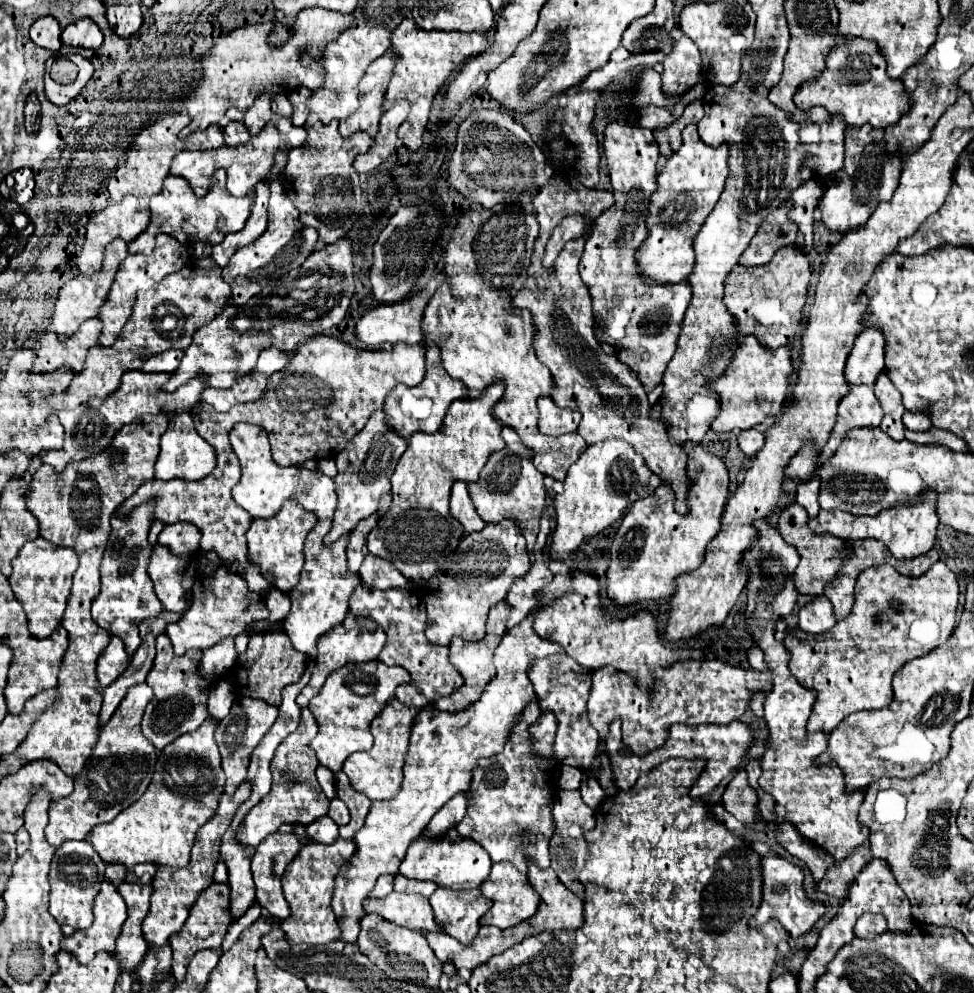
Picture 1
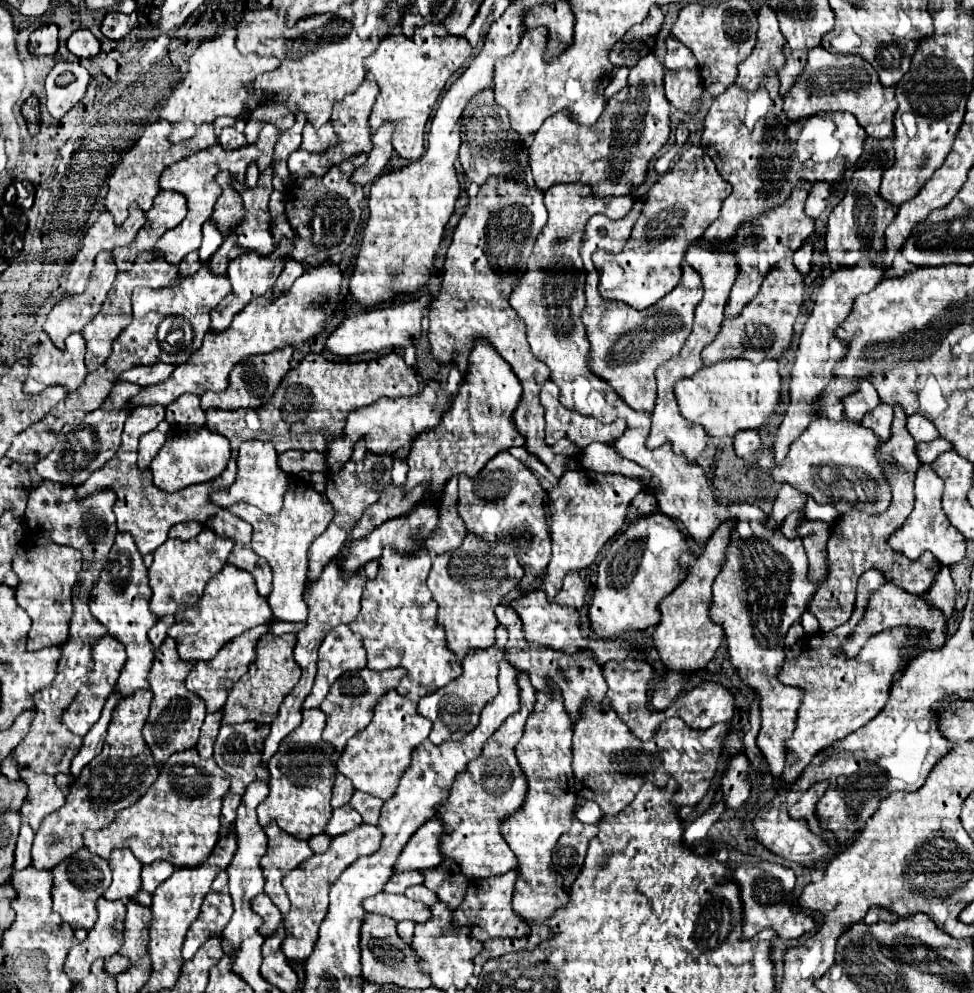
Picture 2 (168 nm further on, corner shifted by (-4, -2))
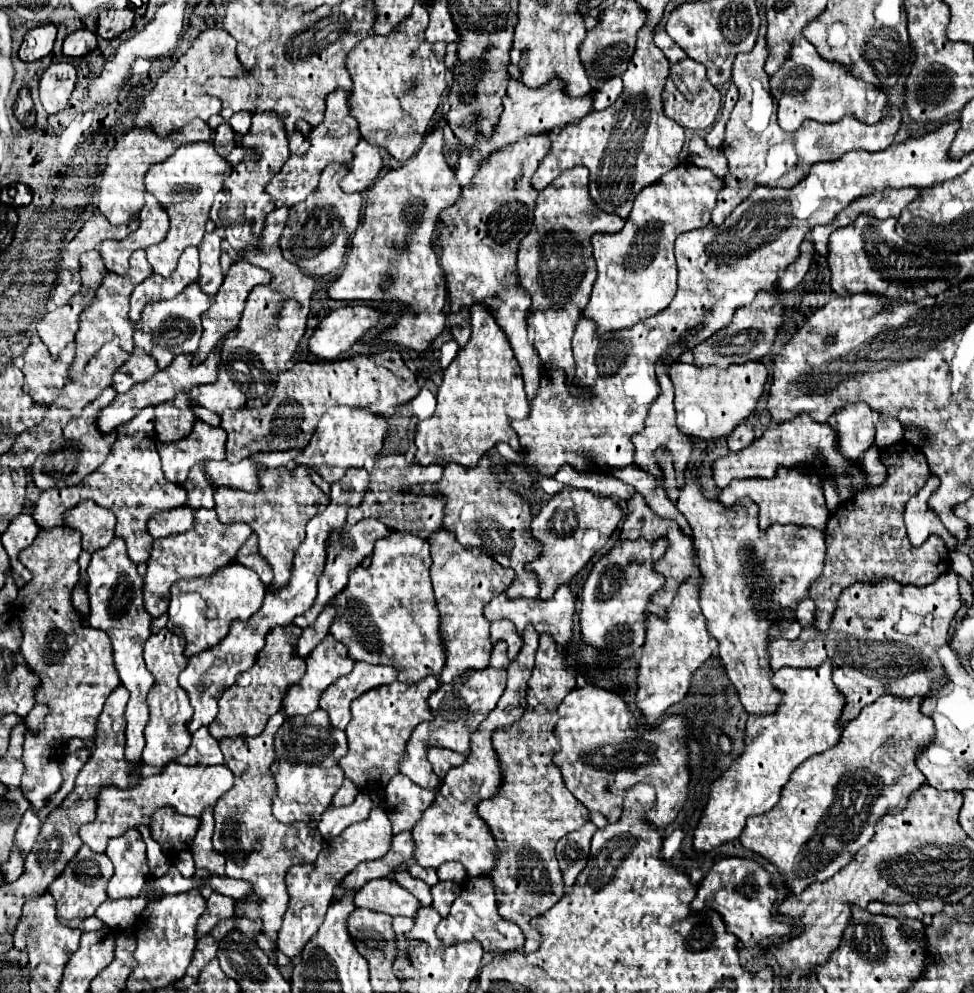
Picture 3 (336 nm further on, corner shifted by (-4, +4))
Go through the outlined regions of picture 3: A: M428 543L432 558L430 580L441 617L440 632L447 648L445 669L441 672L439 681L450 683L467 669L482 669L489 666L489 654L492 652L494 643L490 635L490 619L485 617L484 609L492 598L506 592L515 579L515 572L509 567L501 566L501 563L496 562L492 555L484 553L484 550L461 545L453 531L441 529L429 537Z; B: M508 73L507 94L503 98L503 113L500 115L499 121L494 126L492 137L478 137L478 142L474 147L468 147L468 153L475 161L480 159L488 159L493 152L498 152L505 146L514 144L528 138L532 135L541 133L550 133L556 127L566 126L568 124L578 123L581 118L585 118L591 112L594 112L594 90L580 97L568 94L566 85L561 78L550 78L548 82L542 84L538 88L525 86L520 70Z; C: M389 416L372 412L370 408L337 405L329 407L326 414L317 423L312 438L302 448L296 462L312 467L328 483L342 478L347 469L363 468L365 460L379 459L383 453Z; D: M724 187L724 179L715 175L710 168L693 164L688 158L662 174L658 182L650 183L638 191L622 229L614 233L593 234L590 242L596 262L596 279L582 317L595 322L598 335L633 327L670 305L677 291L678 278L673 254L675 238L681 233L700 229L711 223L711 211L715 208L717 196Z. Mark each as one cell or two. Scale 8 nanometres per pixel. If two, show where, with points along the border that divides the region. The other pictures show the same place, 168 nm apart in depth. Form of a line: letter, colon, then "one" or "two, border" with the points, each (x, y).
A: one
B: one
C: one
D: one

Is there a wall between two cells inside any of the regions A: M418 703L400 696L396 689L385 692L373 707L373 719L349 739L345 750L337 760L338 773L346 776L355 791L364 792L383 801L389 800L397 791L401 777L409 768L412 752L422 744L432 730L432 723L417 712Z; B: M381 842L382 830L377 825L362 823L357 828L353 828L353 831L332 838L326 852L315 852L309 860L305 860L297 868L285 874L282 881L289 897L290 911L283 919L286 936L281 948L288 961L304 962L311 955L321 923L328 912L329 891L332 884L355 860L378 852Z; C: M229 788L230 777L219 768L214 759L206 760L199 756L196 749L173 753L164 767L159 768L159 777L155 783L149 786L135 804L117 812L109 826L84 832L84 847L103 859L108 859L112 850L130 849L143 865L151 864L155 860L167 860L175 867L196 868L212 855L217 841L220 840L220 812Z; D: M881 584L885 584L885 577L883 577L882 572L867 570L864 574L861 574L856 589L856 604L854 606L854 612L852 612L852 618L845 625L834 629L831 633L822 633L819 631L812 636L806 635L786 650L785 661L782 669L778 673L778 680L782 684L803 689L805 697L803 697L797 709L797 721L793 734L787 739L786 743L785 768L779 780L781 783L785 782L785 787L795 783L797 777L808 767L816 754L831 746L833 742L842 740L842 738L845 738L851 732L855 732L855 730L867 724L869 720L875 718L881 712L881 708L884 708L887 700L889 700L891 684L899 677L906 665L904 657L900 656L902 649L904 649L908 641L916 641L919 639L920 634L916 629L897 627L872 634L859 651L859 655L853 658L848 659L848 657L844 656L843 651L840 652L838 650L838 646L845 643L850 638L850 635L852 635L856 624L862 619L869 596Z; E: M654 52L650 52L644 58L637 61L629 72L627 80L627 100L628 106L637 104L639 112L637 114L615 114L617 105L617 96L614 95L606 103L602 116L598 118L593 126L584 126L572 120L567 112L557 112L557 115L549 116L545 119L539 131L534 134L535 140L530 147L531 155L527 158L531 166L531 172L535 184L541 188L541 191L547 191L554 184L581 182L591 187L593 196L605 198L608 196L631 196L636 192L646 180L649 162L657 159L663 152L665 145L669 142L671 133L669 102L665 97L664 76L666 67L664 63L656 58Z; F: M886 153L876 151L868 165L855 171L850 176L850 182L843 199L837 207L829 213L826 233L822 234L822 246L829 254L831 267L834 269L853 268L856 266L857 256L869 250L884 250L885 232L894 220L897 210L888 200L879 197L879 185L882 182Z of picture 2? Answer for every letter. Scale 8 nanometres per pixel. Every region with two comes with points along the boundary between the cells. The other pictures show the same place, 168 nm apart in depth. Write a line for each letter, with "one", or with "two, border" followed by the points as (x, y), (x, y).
A: one
B: one
C: one
D: one
E: one
F: one

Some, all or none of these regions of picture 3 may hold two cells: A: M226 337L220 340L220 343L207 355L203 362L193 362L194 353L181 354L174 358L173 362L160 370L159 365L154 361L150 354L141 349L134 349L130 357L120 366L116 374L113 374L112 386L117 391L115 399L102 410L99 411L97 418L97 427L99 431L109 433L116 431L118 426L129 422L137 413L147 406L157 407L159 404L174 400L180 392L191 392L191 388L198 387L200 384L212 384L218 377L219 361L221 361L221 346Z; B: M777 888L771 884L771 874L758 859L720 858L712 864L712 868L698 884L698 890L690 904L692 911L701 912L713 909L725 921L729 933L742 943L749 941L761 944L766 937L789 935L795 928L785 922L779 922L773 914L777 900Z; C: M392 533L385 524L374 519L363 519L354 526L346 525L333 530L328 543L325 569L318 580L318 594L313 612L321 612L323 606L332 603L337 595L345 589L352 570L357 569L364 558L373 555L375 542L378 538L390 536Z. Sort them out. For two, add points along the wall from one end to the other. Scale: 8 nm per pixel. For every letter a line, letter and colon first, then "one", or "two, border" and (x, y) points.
A: two, border (159, 368), (147, 380), (133, 385), (123, 393), (118, 393)
B: one
C: one

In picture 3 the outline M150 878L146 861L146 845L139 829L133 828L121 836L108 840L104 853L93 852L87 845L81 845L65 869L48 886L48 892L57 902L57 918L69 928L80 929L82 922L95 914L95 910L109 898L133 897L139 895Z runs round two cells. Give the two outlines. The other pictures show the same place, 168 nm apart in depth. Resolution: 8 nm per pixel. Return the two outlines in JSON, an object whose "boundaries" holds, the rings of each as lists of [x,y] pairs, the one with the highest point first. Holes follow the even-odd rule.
{"boundaries":[[[[133,828],[121,836],[108,840],[104,854],[111,859],[113,876],[106,886],[113,900],[139,895],[150,878],[146,861],[146,845],[139,829]]],[[[81,845],[65,869],[48,886],[48,892],[57,902],[57,918],[69,928],[80,929],[82,922],[95,914],[95,910],[108,899],[106,886],[113,876],[114,867],[104,853],[93,852],[87,845]]]]}

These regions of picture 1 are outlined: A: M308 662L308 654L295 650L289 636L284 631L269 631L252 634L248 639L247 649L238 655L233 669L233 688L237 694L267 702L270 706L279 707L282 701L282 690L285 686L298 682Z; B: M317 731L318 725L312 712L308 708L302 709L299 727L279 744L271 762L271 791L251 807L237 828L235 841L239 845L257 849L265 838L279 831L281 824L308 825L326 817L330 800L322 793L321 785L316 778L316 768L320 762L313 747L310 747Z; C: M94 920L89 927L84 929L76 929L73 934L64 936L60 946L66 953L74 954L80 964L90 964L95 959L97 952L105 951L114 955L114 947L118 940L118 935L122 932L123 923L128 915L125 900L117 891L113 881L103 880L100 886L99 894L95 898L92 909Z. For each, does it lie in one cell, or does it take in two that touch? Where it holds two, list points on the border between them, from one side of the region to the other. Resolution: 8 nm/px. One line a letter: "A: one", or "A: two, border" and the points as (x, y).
A: one
B: one
C: one

